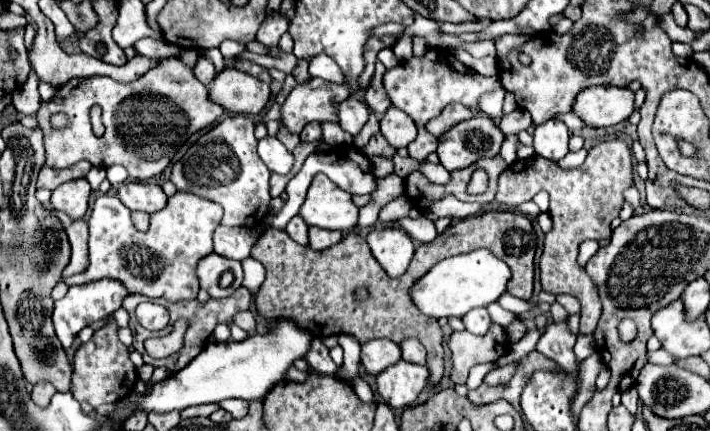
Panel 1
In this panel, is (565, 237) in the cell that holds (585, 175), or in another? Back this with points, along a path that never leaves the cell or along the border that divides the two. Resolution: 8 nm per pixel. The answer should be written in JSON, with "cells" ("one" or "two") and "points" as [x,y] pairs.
{"cells":"one","points":[[582,207]]}

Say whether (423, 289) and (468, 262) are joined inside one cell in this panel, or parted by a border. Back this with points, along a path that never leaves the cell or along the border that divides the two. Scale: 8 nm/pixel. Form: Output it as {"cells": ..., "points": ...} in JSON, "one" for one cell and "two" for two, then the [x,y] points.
{"cells":"one","points":[[445,284]]}

